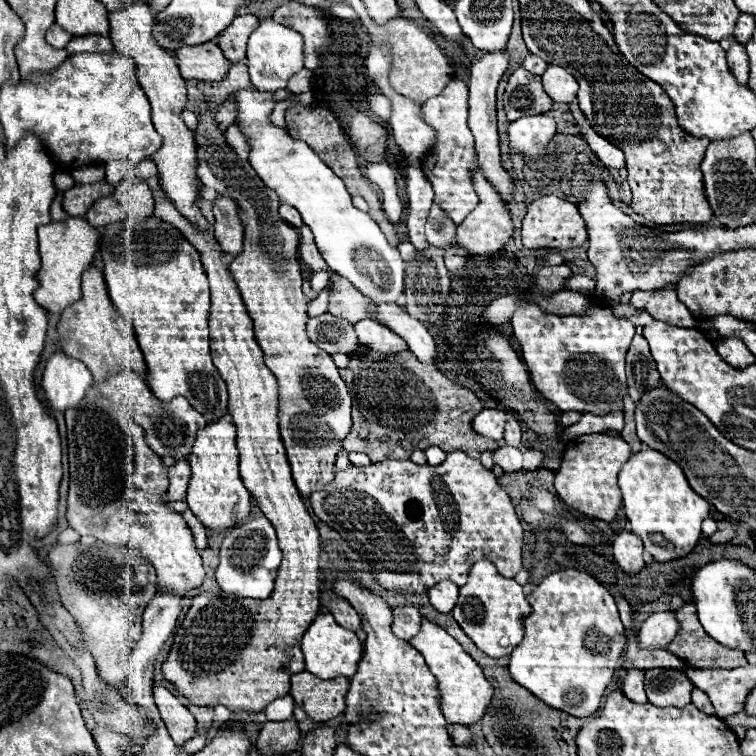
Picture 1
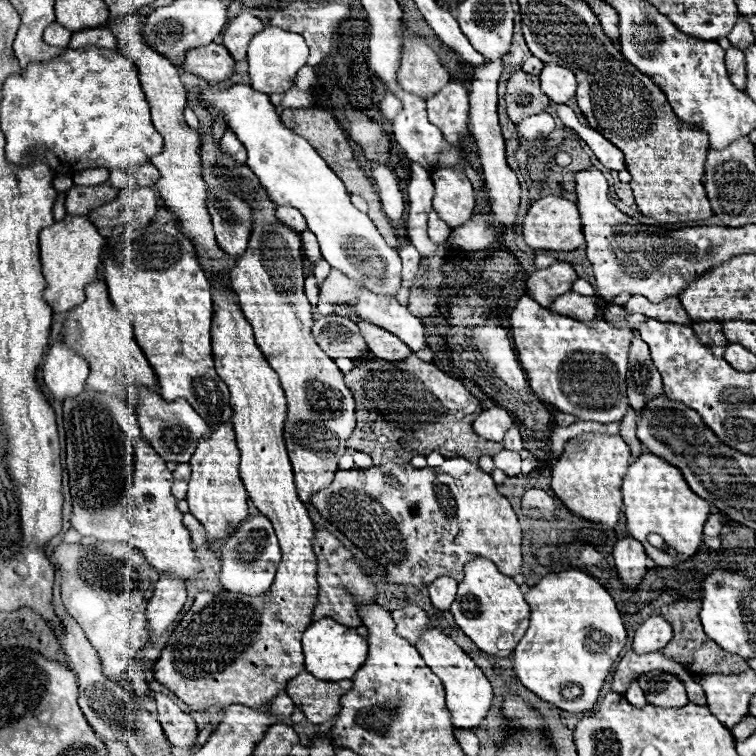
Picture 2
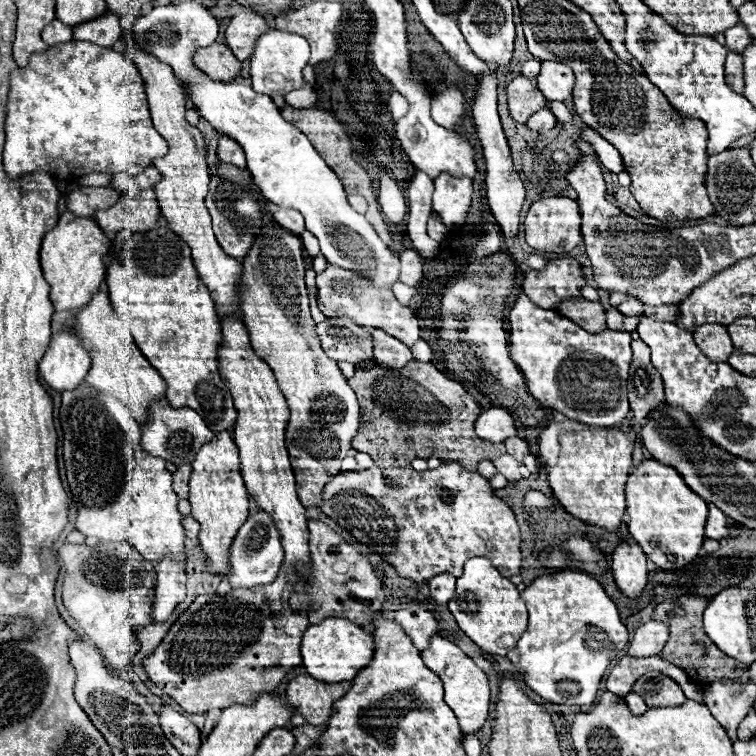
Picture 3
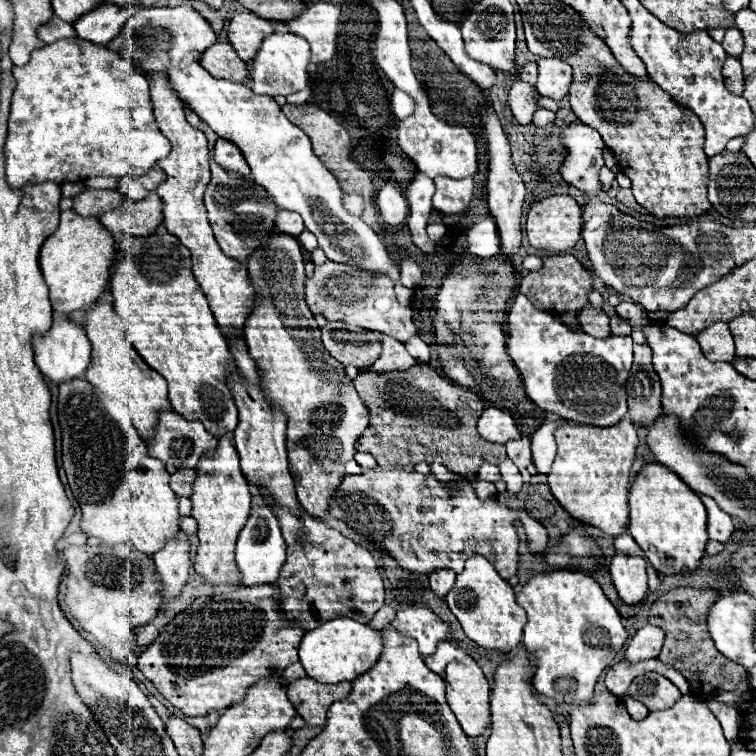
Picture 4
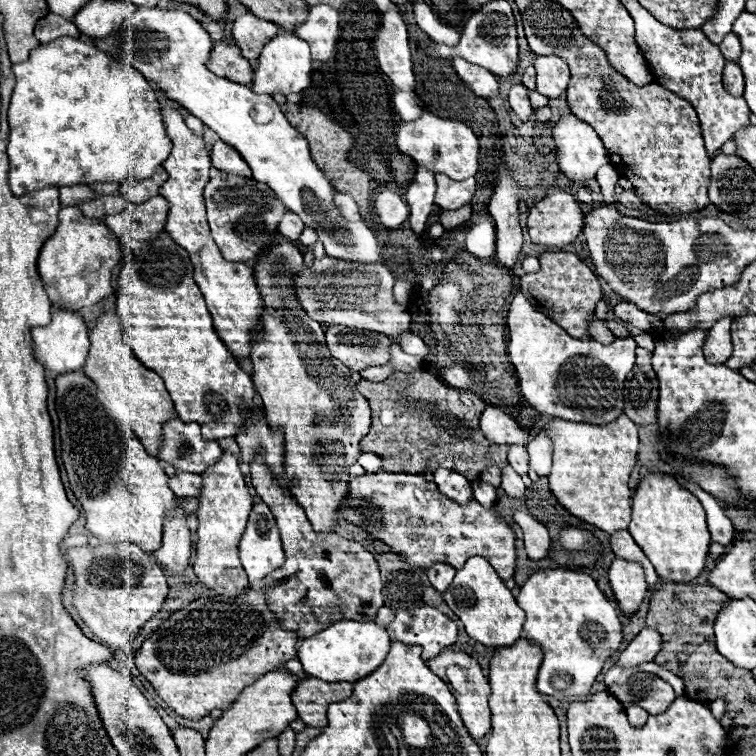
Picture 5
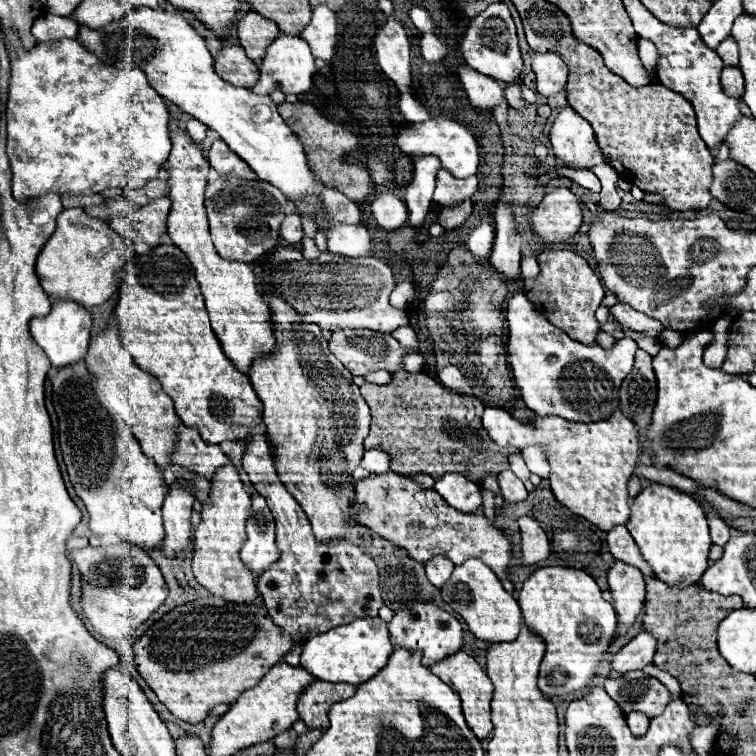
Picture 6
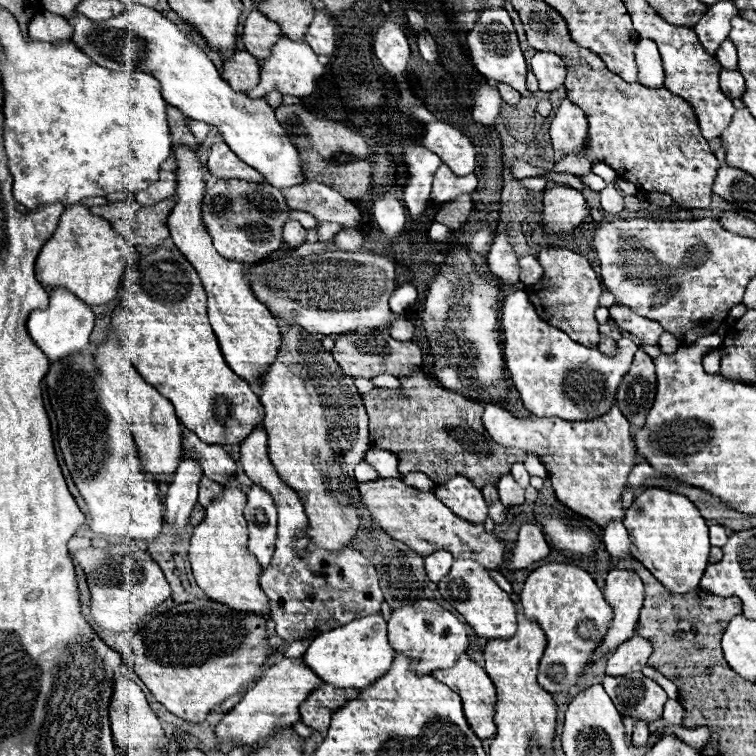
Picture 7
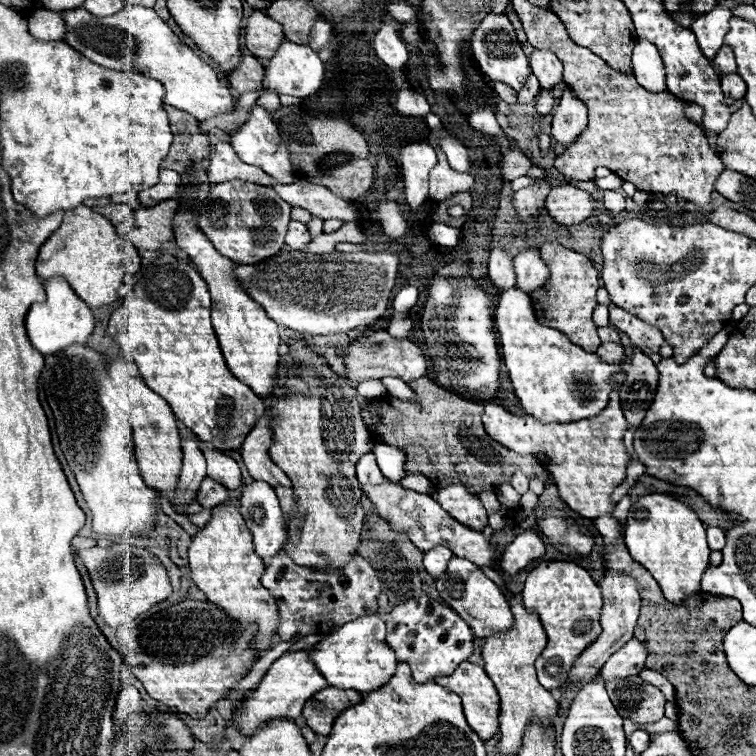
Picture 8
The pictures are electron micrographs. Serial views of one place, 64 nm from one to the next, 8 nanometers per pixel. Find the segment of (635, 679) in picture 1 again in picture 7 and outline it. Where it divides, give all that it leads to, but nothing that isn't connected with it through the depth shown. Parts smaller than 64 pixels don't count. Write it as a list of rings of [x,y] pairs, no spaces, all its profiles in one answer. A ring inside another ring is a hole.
[[[638,720],[636,722],[636,728],[634,728],[634,734],[632,734],[632,744],[638,744],[642,748],[642,744],[646,744],[650,738],[650,732],[646,728],[646,722]]]

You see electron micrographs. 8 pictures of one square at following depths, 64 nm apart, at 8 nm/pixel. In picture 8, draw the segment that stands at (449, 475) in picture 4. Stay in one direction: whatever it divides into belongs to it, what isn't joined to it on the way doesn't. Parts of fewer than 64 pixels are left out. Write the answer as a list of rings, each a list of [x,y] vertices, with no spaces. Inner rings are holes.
[[[452,484],[444,490],[438,490],[432,494],[454,520],[460,524],[466,524],[468,528],[474,528],[476,532],[484,532],[488,524],[488,512],[480,504],[480,498],[476,494],[470,494],[464,484]]]

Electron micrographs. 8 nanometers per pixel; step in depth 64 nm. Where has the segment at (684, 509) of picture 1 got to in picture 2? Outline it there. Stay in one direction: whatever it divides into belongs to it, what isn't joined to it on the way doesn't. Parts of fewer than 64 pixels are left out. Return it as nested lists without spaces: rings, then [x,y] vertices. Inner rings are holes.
[[[650,452],[642,454],[636,462],[628,466],[622,482],[622,494],[628,532],[630,536],[634,536],[634,540],[642,542],[646,554],[658,566],[676,566],[696,554],[702,544],[702,526],[710,516],[710,504],[688,488],[682,472],[676,466],[664,462]],[[650,534],[660,534],[664,544],[660,548],[652,546],[648,542]]]

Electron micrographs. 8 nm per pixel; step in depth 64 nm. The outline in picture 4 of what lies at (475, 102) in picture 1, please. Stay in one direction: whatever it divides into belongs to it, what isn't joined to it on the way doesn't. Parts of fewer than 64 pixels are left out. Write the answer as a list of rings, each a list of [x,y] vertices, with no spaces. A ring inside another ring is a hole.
[[[488,106],[482,114],[484,128],[486,128],[486,140],[488,140],[488,156],[490,156],[490,172],[488,172],[488,208],[494,216],[494,222],[498,226],[500,236],[500,254],[506,260],[512,260],[514,254],[518,254],[520,242],[522,242],[522,228],[520,228],[520,216],[522,216],[522,202],[526,196],[524,182],[520,180],[518,172],[512,166],[510,160],[510,146],[506,140],[506,134],[500,128],[500,122],[496,118],[496,112],[492,106]]]

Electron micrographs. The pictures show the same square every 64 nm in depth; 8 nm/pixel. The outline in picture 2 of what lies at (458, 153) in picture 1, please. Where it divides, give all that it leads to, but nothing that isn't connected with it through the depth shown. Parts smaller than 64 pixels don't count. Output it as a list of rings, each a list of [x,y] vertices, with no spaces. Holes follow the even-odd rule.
[[[450,82],[436,96],[428,98],[428,118],[436,124],[444,138],[460,146],[468,134],[468,94],[460,82]],[[438,168],[432,172],[436,186],[434,210],[452,228],[462,226],[474,210],[474,190],[462,168]]]

